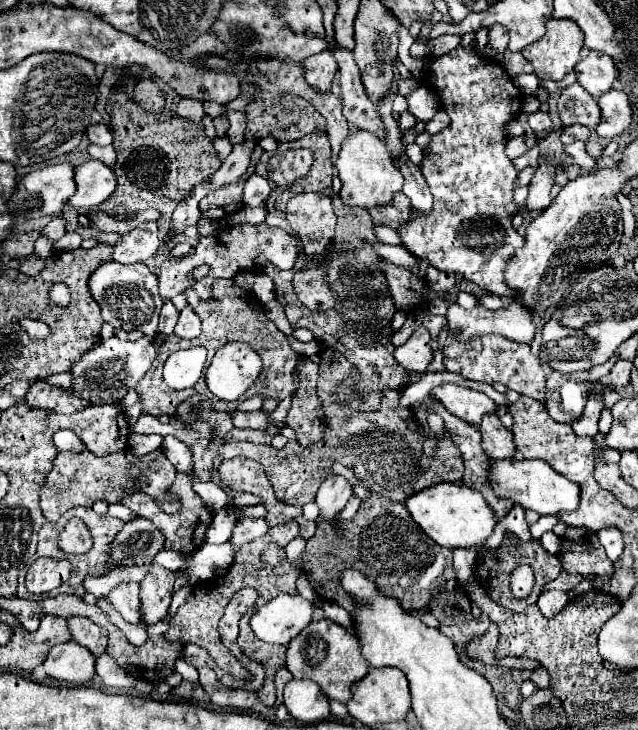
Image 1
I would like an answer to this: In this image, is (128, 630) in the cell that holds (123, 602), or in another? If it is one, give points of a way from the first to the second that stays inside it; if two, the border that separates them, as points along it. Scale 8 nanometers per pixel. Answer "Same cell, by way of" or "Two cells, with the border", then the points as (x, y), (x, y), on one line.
Two cells, with the border (106, 598), (106, 600), (121, 614), (121, 617), (123, 617), (125, 621), (128, 621), (130, 624), (135, 625), (141, 624)

